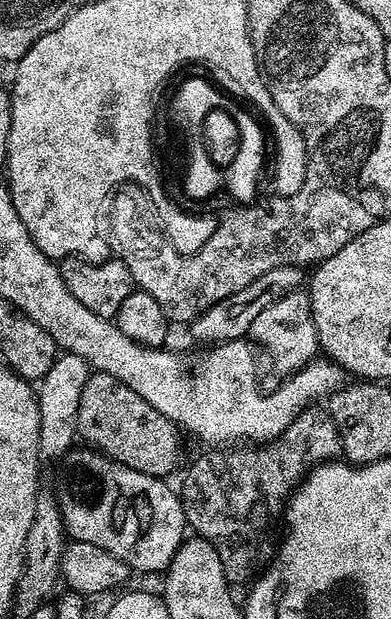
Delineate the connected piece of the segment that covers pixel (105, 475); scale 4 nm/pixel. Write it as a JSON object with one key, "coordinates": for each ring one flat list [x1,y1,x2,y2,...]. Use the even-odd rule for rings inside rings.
{"coordinates":[[71,449,58,460,59,468,55,471,55,495,59,498,57,508,63,518,66,534,80,543,92,543,117,558,123,560,132,572,159,571,166,572,171,559,180,544,183,543,189,528,183,512,183,500,180,492,162,478,146,475,137,469,129,469,125,464,111,458,110,455,98,450,77,451],[155,527,155,547,135,547,142,537,143,531]]}

